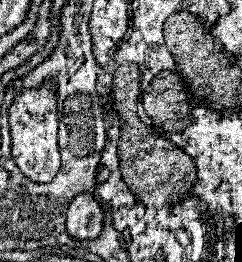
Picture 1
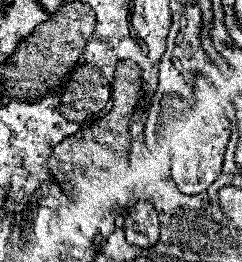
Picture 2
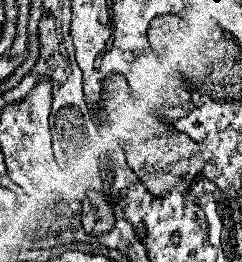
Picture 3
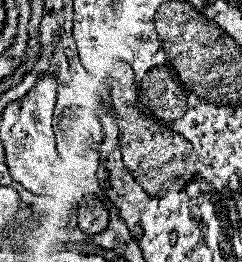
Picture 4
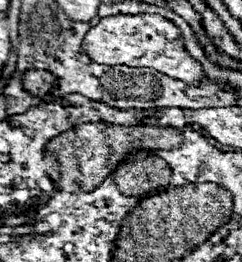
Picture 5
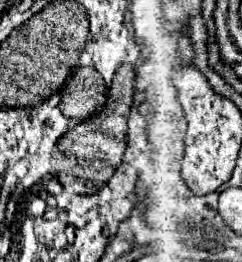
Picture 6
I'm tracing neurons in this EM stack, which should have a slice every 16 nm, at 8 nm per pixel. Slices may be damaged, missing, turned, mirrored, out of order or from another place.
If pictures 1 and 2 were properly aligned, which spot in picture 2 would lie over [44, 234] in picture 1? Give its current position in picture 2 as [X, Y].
[180, 247]

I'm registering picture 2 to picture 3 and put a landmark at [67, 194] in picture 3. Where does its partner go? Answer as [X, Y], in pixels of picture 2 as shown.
[171, 208]

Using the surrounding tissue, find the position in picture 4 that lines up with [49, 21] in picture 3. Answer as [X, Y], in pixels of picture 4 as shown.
[53, 20]

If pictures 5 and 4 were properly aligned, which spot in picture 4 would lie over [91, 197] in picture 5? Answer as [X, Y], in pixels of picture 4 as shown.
[194, 141]

